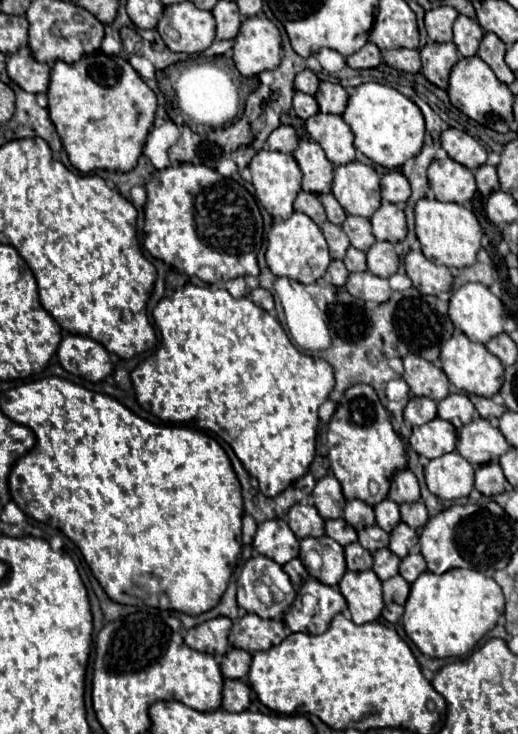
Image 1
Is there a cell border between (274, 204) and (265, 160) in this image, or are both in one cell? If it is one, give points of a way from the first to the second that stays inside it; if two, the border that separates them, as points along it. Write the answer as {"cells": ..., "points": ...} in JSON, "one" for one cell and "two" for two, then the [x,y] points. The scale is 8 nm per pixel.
{"cells":"one","points":[[281,185],[270,171]]}

